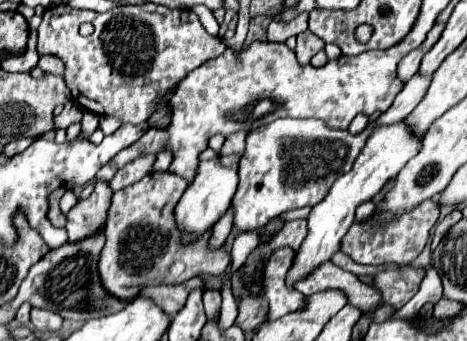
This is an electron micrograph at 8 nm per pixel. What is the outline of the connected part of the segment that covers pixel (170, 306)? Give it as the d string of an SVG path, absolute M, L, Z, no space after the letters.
M193 277L185 283L179 283L179 285L159 285L159 287L145 287L141 289L139 295L143 297L149 297L153 303L157 303L157 307L161 307L165 313L169 313L171 317L181 309L181 305L185 303L187 295L191 289L195 287L201 287L203 289L203 283L199 277Z

